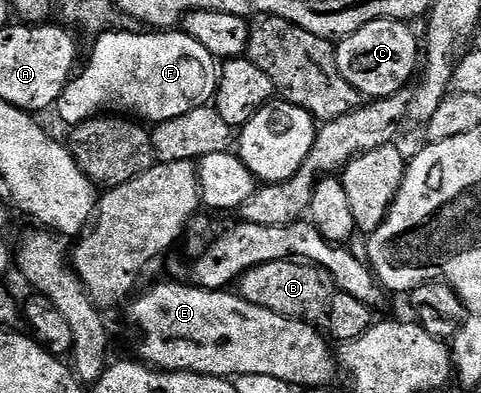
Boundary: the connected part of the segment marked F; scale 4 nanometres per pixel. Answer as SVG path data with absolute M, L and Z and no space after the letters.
M181 30L142 32L107 31L95 37L90 60L65 86L54 105L55 112L67 126L75 126L90 118L107 114L127 116L150 124L175 119L196 107L207 105L218 87L218 64L199 41Z

